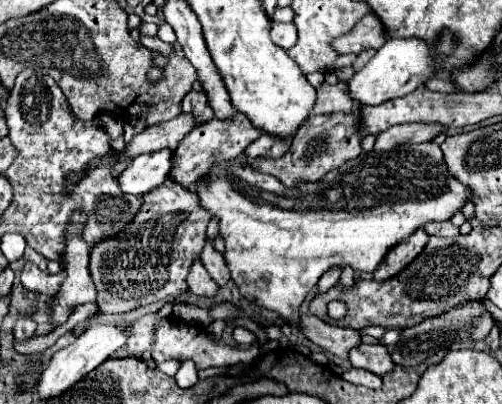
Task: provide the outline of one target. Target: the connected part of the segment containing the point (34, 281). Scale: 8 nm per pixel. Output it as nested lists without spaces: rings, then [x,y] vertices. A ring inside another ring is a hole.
[[[26,263],[24,265],[24,271],[22,271],[22,285],[26,289],[32,289],[36,293],[42,293],[46,295],[48,299],[56,297],[56,289],[60,289],[60,281],[64,281],[64,271],[52,275],[52,273],[46,273],[46,271],[40,271],[34,263]]]

